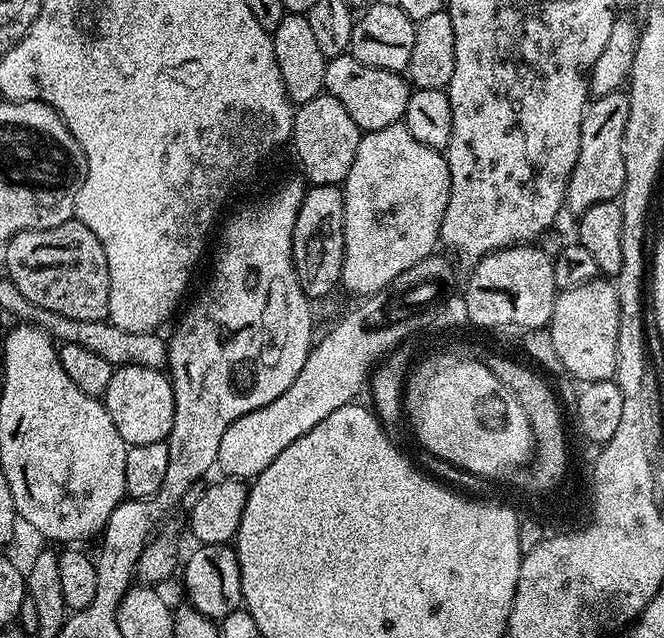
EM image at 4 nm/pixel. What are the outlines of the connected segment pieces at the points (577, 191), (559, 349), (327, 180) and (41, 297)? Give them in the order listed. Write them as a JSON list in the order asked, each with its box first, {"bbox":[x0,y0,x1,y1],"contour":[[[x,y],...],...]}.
[{"bbox":[564,91,630,214],"contour":[[[627,91],[611,92],[597,96],[584,110],[582,138],[578,150],[578,162],[570,174],[564,202],[567,211],[579,214],[598,206],[598,202],[616,200],[626,182],[626,162],[622,158],[622,134],[626,134],[626,118],[630,114]]]},{"bbox":[550,278,618,382],"contour":[[[597,278],[577,288],[563,289],[554,302],[550,329],[554,350],[565,373],[577,376],[580,382],[611,380],[615,377],[618,338],[618,294],[615,283]]]},{"bbox":[290,94,361,185],"contour":[[[321,94],[299,105],[292,118],[290,148],[296,151],[296,156],[300,159],[303,179],[309,185],[343,185],[350,174],[350,166],[354,166],[354,154],[358,150],[361,135],[354,118],[346,114],[346,106],[342,106],[338,98]]]},{"bbox":[3,220,110,322],"contour":[[[67,220],[62,226],[54,226],[46,230],[22,230],[14,234],[3,245],[4,264],[8,267],[7,279],[18,286],[21,294],[34,306],[42,306],[42,310],[50,310],[54,314],[66,314],[66,318],[78,318],[82,322],[108,319],[110,306],[110,270],[106,266],[106,254],[102,250],[102,242],[79,220]]]}]

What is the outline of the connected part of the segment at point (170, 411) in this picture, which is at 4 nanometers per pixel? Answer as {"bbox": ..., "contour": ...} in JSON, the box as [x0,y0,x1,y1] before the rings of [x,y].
{"bbox":[102,366,174,444],"contour":[[[146,366],[117,367],[110,378],[110,386],[104,392],[102,403],[108,409],[110,418],[124,439],[125,444],[149,444],[159,440],[167,441],[170,430],[174,426],[174,390],[171,379],[161,369]]]}

